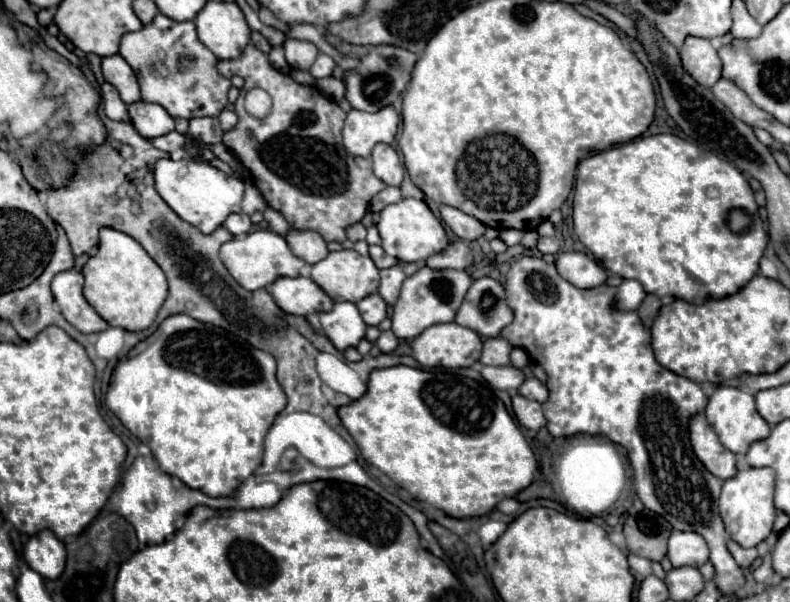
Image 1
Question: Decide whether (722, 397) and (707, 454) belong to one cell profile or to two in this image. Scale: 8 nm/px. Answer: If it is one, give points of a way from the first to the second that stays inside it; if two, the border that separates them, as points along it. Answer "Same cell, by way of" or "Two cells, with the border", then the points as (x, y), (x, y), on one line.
Two cells, with the border (703, 412), (705, 413), (708, 425), (715, 431), (715, 436), (718, 436), (720, 443), (737, 456)

